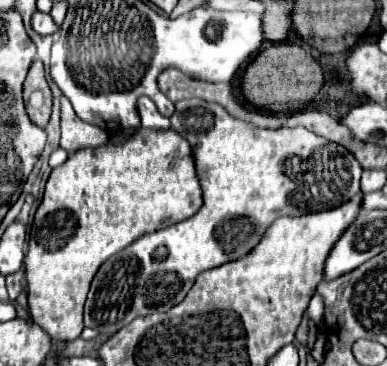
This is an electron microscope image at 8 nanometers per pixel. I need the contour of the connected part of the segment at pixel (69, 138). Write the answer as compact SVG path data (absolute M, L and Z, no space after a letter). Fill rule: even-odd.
M66 97L60 99L62 105L62 141L60 147L68 153L74 153L82 147L100 147L110 141L108 131L100 131L94 125L84 123L72 109Z

